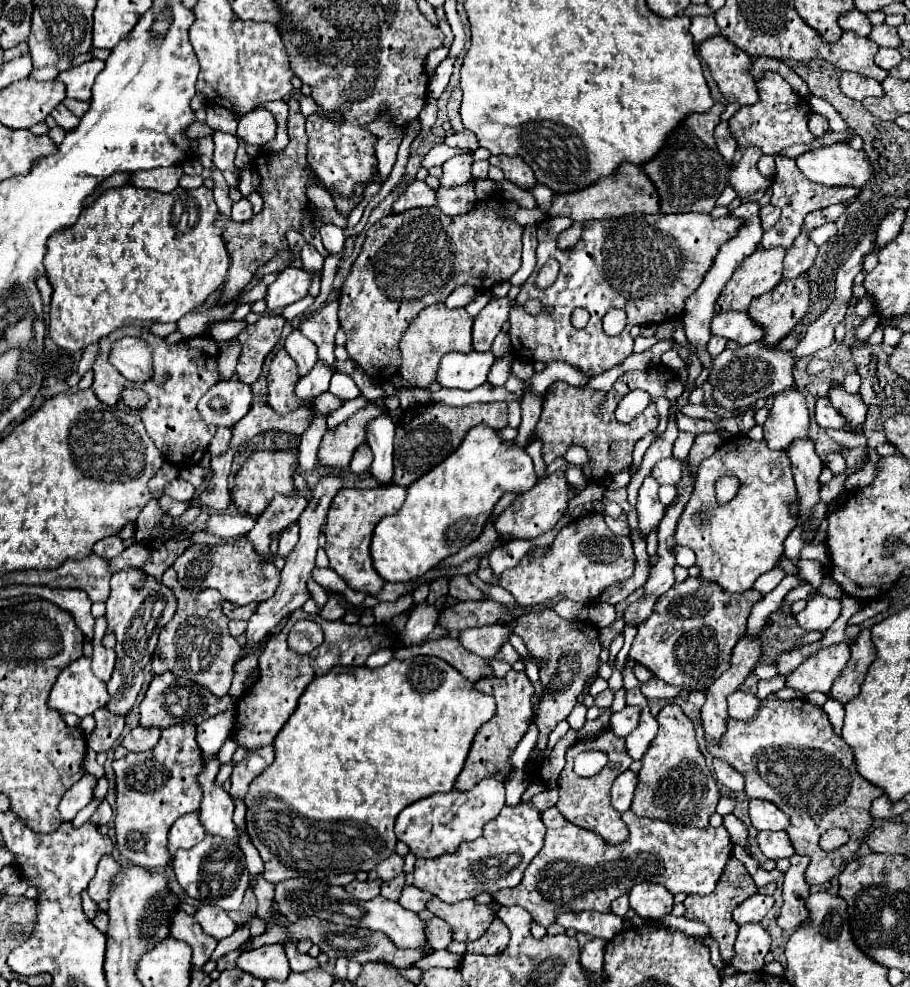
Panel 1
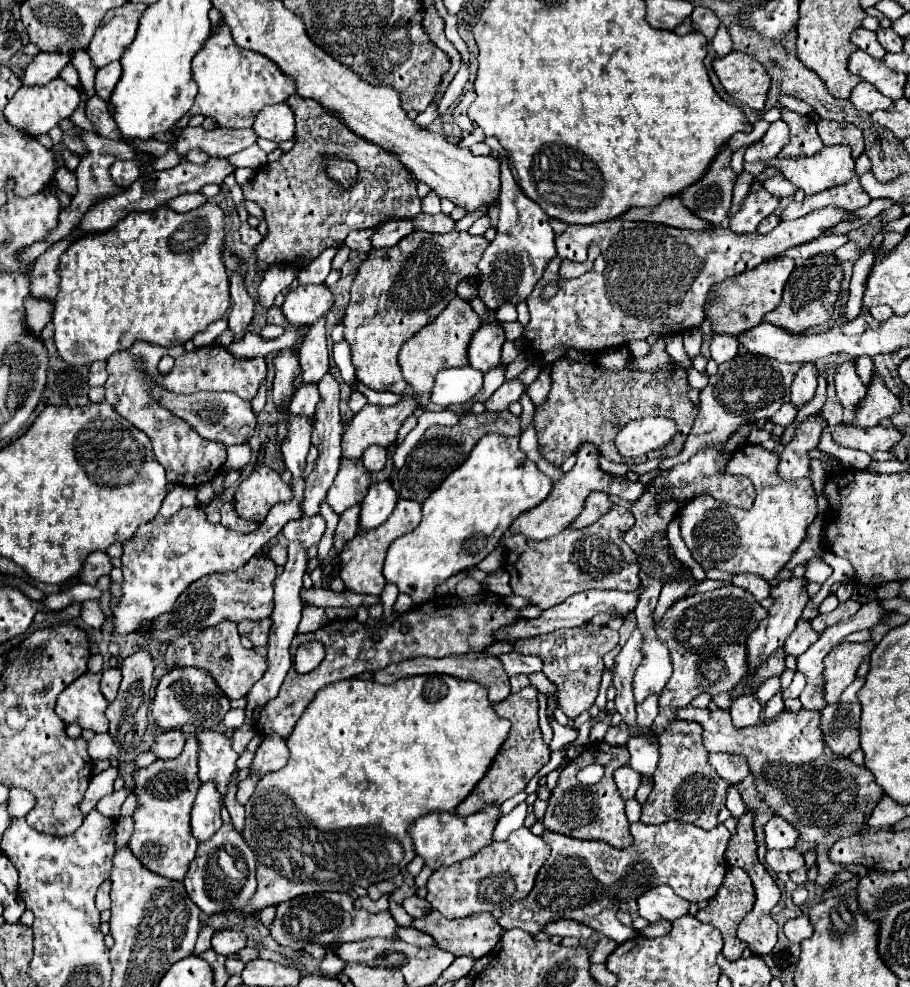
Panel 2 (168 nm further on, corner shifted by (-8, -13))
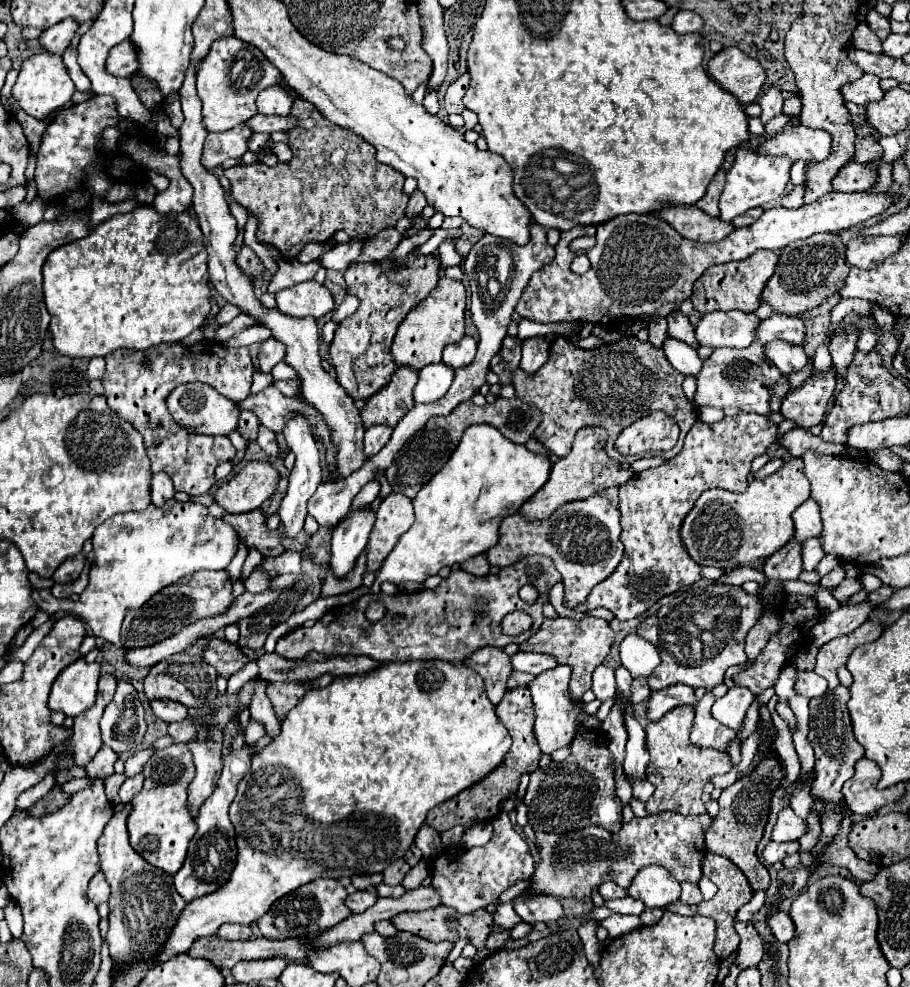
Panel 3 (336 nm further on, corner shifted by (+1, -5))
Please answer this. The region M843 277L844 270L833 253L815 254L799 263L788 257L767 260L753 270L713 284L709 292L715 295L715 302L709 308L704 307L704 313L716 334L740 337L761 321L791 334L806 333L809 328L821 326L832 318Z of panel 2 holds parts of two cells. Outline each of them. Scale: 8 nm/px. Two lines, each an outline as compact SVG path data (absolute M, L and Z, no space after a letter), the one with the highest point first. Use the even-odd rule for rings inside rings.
M815 254L796 263L785 283L781 303L765 314L763 321L785 329L791 334L806 333L809 328L821 326L832 318L837 300L840 299L844 270L832 254Z
M788 257L767 260L753 270L713 284L709 292L715 295L715 302L709 308L704 307L705 316L711 322L713 333L740 337L742 333L761 323L765 314L777 308L777 305L781 303L785 283L796 263L794 259Z

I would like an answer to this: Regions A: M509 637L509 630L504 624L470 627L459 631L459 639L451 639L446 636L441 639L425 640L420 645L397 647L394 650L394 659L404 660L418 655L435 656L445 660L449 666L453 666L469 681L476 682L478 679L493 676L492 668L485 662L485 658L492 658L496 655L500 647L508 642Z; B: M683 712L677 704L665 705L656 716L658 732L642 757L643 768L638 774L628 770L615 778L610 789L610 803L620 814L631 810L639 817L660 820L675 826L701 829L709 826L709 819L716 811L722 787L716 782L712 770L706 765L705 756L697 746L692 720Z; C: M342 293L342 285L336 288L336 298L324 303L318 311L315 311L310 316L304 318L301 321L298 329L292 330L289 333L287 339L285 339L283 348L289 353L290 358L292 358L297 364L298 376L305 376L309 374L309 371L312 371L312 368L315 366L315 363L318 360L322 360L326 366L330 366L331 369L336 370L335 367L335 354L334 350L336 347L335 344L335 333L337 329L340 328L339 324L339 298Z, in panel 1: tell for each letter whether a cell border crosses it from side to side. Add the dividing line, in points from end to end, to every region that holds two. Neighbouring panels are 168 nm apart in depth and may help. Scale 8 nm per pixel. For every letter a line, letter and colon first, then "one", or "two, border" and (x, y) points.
A: two, border (458, 639), (460, 644), (467, 650), (484, 658)
B: two, border (638, 774), (633, 792), (630, 809)
C: two, border (298, 328), (316, 346), (318, 359)

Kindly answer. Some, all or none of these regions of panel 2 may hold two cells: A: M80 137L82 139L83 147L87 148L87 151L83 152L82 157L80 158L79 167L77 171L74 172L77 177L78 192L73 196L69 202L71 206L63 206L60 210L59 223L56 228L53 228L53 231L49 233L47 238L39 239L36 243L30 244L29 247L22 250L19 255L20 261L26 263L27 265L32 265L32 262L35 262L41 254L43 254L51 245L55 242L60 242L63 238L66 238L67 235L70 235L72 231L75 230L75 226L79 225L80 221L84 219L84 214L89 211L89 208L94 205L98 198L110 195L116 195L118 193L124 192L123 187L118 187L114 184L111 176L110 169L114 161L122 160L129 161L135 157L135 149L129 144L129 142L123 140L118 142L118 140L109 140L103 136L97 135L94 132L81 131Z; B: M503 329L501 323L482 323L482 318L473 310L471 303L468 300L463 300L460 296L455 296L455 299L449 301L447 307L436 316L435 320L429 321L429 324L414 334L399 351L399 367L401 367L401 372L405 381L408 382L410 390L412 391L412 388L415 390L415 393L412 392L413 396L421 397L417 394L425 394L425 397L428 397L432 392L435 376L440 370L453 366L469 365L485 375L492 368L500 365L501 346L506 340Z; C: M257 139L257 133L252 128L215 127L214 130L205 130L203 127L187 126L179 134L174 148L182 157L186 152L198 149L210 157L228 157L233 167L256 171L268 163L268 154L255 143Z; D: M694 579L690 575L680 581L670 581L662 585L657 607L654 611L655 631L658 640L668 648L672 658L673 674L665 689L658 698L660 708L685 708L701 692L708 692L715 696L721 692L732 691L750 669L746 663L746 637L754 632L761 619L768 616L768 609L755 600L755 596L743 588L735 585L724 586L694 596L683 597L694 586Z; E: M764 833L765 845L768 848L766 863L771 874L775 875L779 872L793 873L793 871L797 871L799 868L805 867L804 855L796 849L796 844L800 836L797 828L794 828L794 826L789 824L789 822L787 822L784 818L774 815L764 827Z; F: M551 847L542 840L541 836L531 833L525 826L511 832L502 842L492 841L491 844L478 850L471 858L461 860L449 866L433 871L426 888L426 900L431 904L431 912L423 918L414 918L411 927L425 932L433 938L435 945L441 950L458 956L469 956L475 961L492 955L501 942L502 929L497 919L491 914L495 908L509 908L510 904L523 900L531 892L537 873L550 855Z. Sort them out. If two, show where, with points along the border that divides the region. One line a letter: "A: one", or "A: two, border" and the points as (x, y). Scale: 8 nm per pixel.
A: one
B: two, border (482, 323), (470, 337), (465, 349), (468, 364)
C: two, border (255, 143), (232, 153), (228, 157)
D: two, border (683, 598), (679, 598), (674, 602), (656, 623)
E: two, border (795, 847), (781, 849), (768, 849)
F: two, border (432, 909), (436, 909), (449, 918), (460, 918), (478, 912), (490, 913)

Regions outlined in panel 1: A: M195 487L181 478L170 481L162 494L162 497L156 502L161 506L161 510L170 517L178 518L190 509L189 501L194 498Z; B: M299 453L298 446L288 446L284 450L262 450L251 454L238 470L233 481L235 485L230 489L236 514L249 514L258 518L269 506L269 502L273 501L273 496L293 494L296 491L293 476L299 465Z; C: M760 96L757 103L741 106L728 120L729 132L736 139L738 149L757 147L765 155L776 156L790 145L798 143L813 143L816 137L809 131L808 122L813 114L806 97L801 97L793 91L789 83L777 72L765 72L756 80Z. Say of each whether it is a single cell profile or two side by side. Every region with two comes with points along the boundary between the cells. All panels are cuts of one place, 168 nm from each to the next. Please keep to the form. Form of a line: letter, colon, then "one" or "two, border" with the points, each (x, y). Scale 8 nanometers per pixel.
A: two, border (162, 494), (167, 494), (176, 500), (188, 501)
B: one
C: one

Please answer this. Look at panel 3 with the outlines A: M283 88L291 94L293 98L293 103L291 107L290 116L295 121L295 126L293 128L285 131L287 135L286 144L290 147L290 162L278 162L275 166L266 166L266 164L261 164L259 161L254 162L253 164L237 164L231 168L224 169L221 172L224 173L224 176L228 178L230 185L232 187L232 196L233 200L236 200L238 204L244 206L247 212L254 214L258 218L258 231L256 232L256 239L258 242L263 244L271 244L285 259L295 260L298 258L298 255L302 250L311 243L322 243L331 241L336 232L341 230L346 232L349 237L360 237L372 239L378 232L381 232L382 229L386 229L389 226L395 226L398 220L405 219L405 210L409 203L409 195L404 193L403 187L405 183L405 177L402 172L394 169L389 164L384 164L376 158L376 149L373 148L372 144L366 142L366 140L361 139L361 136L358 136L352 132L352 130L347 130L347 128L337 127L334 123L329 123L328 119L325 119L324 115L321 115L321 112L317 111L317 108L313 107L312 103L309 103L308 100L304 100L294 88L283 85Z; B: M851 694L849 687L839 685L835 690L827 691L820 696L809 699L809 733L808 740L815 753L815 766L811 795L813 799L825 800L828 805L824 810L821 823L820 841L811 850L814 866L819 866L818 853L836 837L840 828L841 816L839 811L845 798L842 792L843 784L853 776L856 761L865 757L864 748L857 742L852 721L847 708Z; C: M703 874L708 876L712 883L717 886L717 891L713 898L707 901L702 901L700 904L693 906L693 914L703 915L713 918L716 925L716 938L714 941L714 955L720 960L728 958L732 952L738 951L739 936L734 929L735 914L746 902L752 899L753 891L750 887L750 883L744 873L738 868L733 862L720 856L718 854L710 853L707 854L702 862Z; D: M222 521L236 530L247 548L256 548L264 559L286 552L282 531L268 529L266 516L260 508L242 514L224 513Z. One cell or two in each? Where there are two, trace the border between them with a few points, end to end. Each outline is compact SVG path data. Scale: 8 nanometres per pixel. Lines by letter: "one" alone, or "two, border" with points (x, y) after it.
A: one
B: one
C: one
D: one

